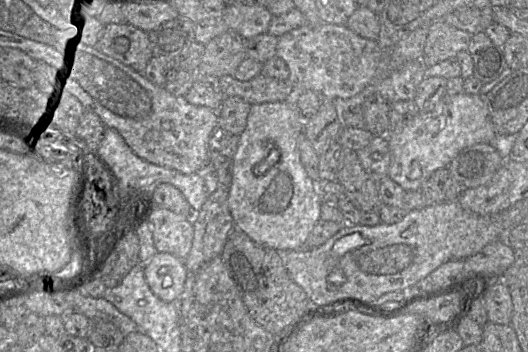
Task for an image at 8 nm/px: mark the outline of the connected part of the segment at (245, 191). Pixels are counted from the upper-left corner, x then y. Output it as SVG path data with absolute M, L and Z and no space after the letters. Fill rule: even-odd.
M293 99L252 104L232 158L228 207L234 228L277 252L301 248L320 220L320 190L309 177L298 150L298 136L302 132L304 119Z

